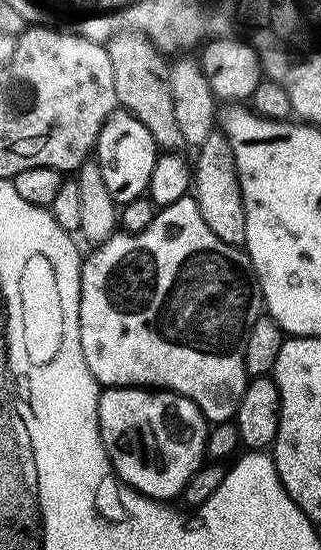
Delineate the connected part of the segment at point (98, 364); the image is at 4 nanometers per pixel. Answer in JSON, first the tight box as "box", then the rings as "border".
{"box":[79,195,263,425],"border":[[[186,195],[180,197],[175,203],[170,205],[160,206],[156,210],[157,214],[149,221],[149,226],[146,229],[141,229],[138,233],[133,233],[130,237],[125,237],[121,241],[121,269],[122,273],[117,273],[117,241],[116,236],[110,235],[108,239],[100,242],[96,246],[97,249],[90,257],[86,256],[81,262],[81,302],[79,303],[79,339],[81,340],[81,346],[83,347],[83,359],[87,363],[87,367],[91,371],[91,375],[97,380],[98,386],[101,387],[156,387],[161,391],[168,391],[176,393],[179,397],[186,397],[188,401],[194,401],[199,407],[199,411],[205,417],[206,422],[218,425],[224,421],[231,421],[236,418],[237,409],[241,406],[241,400],[245,394],[245,387],[247,384],[247,374],[245,372],[244,353],[246,340],[249,333],[252,330],[254,323],[257,319],[262,316],[263,313],[263,298],[261,296],[261,287],[257,283],[257,274],[253,271],[253,264],[249,258],[248,253],[245,252],[244,248],[236,245],[228,245],[223,243],[223,239],[219,239],[219,235],[215,235],[215,231],[211,231],[211,227],[207,227],[207,223],[203,223],[203,215],[199,211],[196,200],[192,196]]]}

